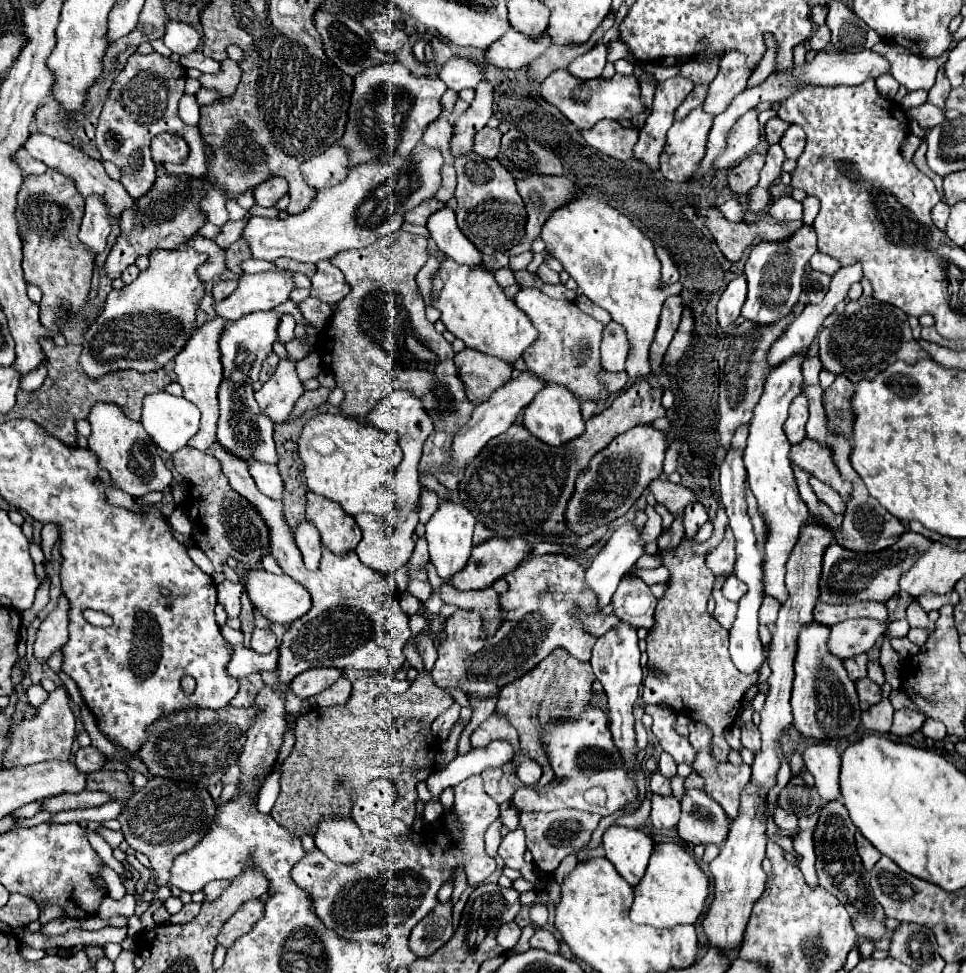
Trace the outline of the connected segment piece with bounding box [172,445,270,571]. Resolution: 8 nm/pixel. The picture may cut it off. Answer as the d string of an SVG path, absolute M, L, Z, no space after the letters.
M182 447L172 455L176 471L192 485L192 505L188 511L190 521L194 523L192 539L194 545L200 547L208 559L212 561L216 571L222 571L228 557L234 557L242 567L256 569L264 555L270 553L270 529L266 529L266 523L258 513L254 513L254 507L250 501L246 501L242 495L234 493L230 489L226 477L222 477L220 469L216 467L216 459L208 453L202 453L192 447Z

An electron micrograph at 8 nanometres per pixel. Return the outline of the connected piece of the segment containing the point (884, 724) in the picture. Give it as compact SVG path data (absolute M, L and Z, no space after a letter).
M888 683L882 685L882 693L884 693L882 701L862 713L862 725L868 731L888 733L888 729L892 727L892 713L894 713L894 709L892 709L890 699L888 699L888 695L890 695L890 685Z

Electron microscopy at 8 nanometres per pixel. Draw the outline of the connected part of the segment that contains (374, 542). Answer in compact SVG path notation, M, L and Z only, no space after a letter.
M418 507L398 525L398 531L394 533L392 541L386 539L384 533L380 533L380 523L370 525L370 515L360 515L356 523L362 529L362 541L356 547L356 553L360 555L360 561L376 571L382 571L386 575L392 575L398 567L402 567L412 551L414 551L414 541L412 531L416 529L418 523Z

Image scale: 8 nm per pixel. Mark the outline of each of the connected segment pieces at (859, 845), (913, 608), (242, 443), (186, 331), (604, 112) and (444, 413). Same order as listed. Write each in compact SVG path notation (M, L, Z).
M856 831L856 849L858 849L858 855L862 857L862 863L864 863L864 867L870 871L874 865L876 865L876 861L882 857L882 853L878 851L878 849L874 849L864 837L862 837L862 833L860 831Z
M912 601L906 613L908 613L908 623L910 623L910 627L926 629L928 635L934 633L934 623L928 619L928 613L918 605L918 601Z
M276 311L250 313L234 323L228 323L220 339L224 381L220 385L220 419L218 419L218 441L234 455L242 459L258 459L266 463L276 463L276 449L272 439L272 421L264 417L254 399L252 383L258 381L258 373L264 357L272 351L274 341L278 339L280 315Z
M192 247L154 251L150 255L150 267L132 285L110 291L102 313L84 331L78 359L82 371L90 379L98 379L116 371L134 369L148 373L168 365L194 331L198 303L204 297L204 283L196 277L196 269L202 263L206 263L206 255Z
M556 69L540 85L540 95L550 105L558 107L562 115L578 129L590 129L600 119L630 119L644 109L640 103L640 85L636 77L624 77L618 73L612 79L598 77L590 81L578 81L566 69Z
M398 231L362 249L346 249L334 255L332 265L344 273L350 293L330 319L334 333L318 335L316 353L332 369L336 387L344 391L340 405L348 417L364 417L382 397L404 389L422 399L434 421L432 441L424 443L420 471L442 469L450 461L454 433L470 419L474 405L464 393L454 367L452 343L446 341L424 315L424 301L416 285L416 273L426 265L426 239Z

